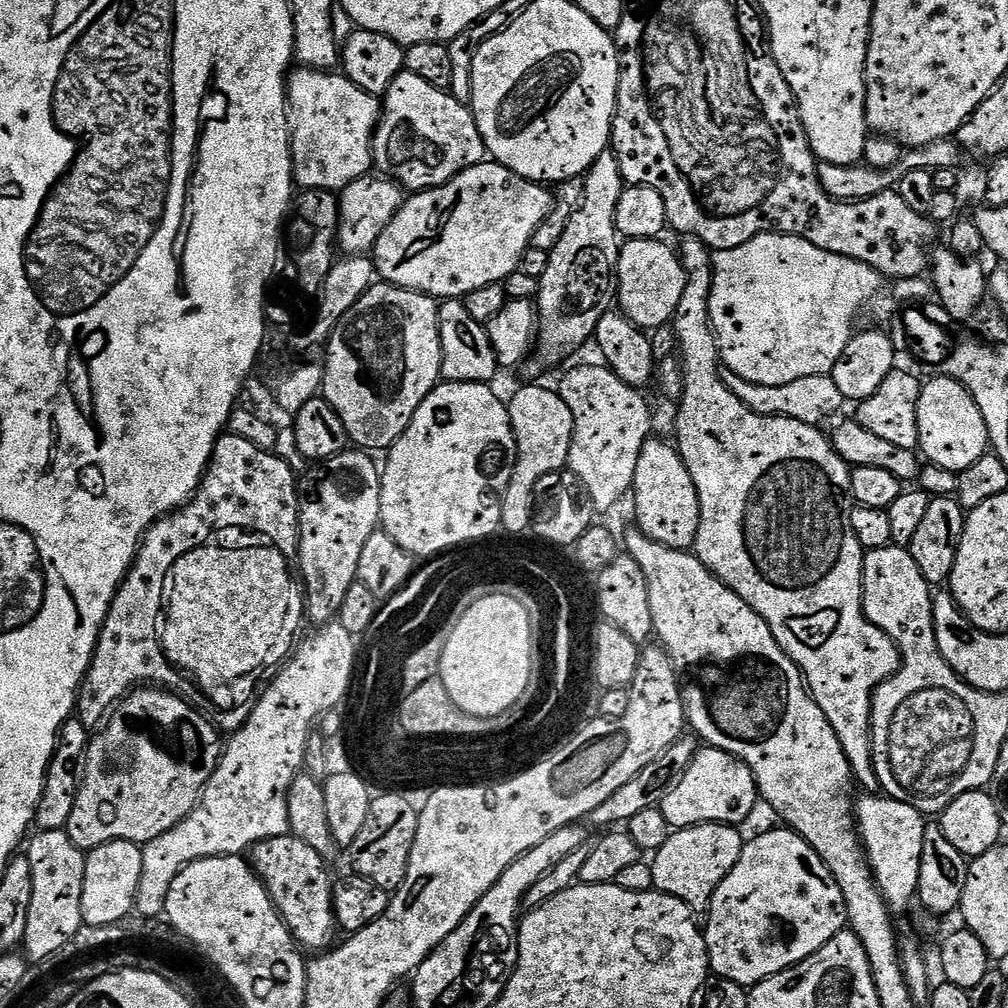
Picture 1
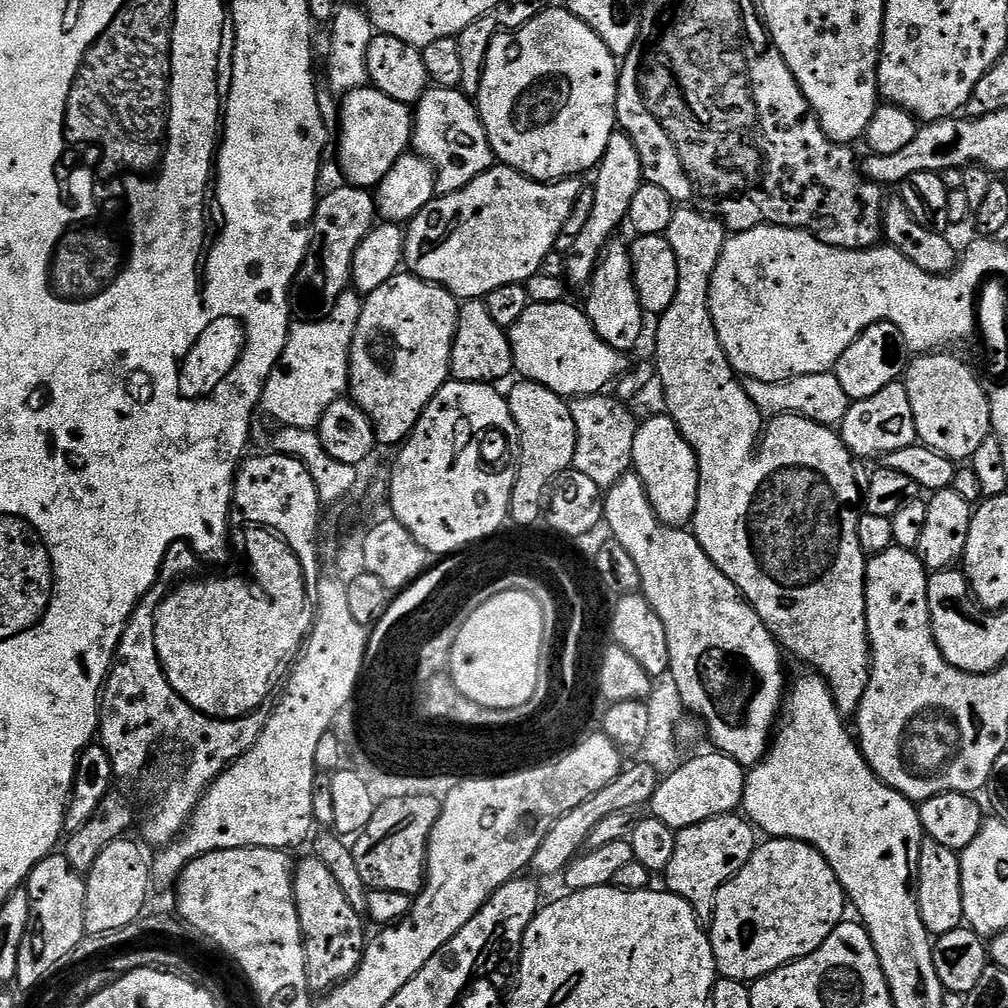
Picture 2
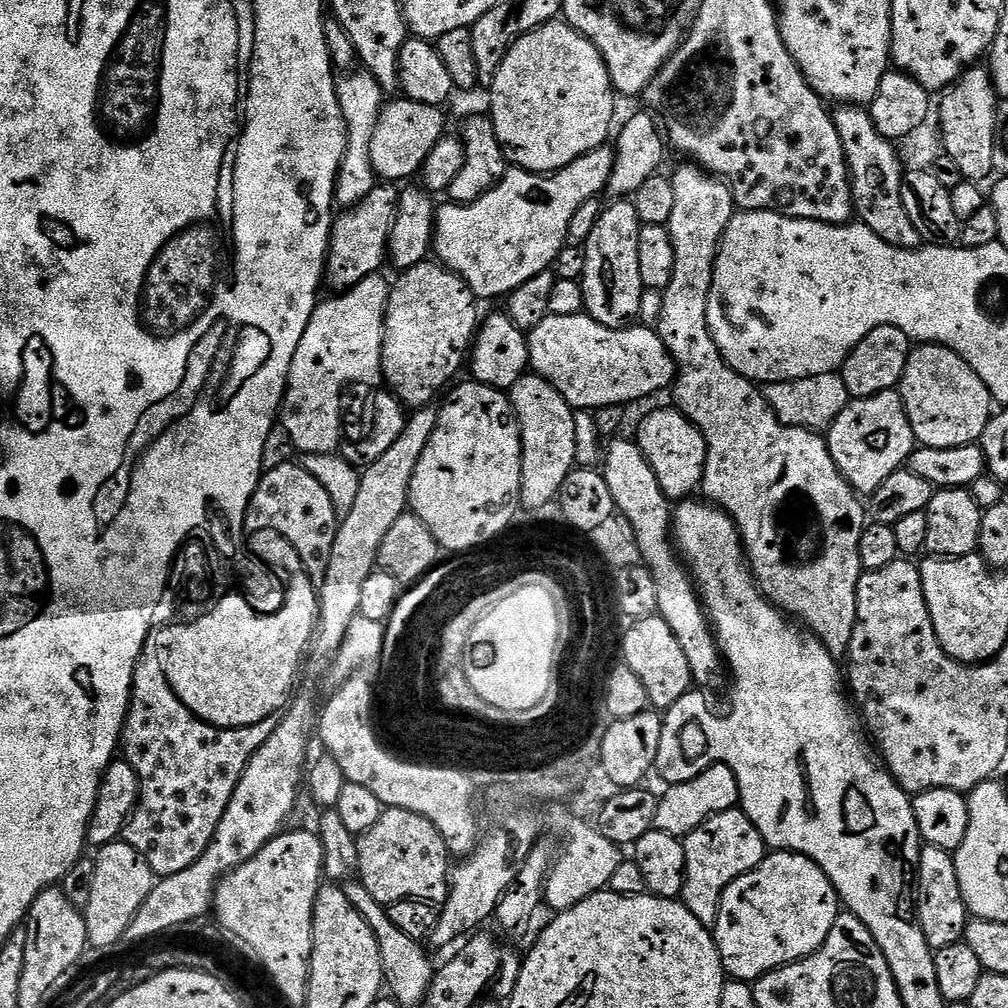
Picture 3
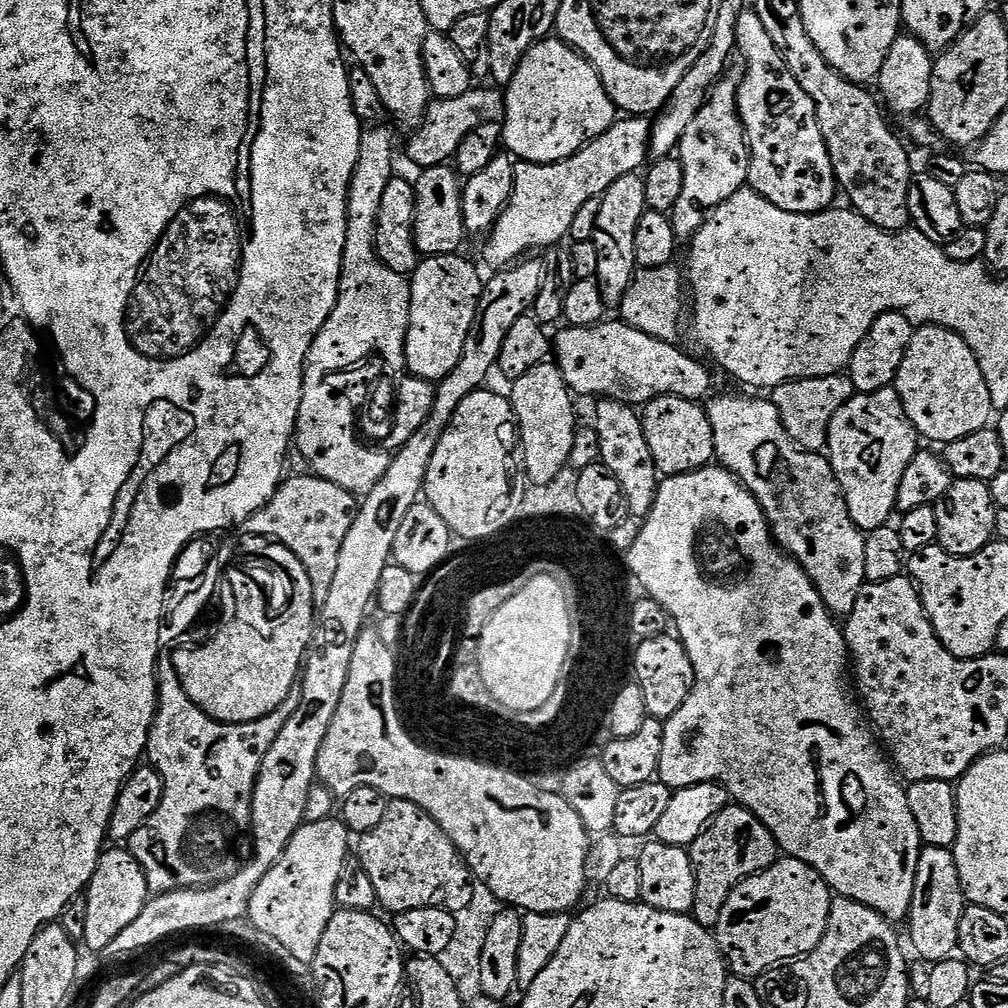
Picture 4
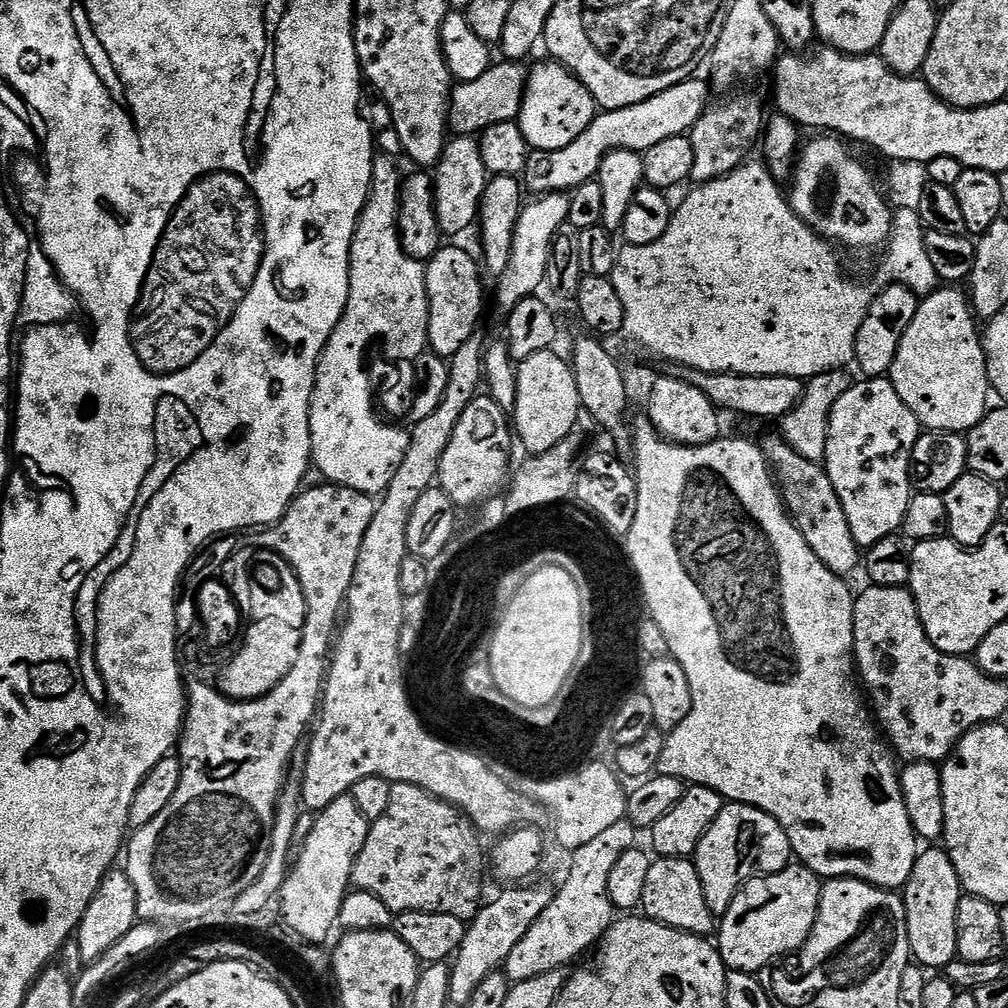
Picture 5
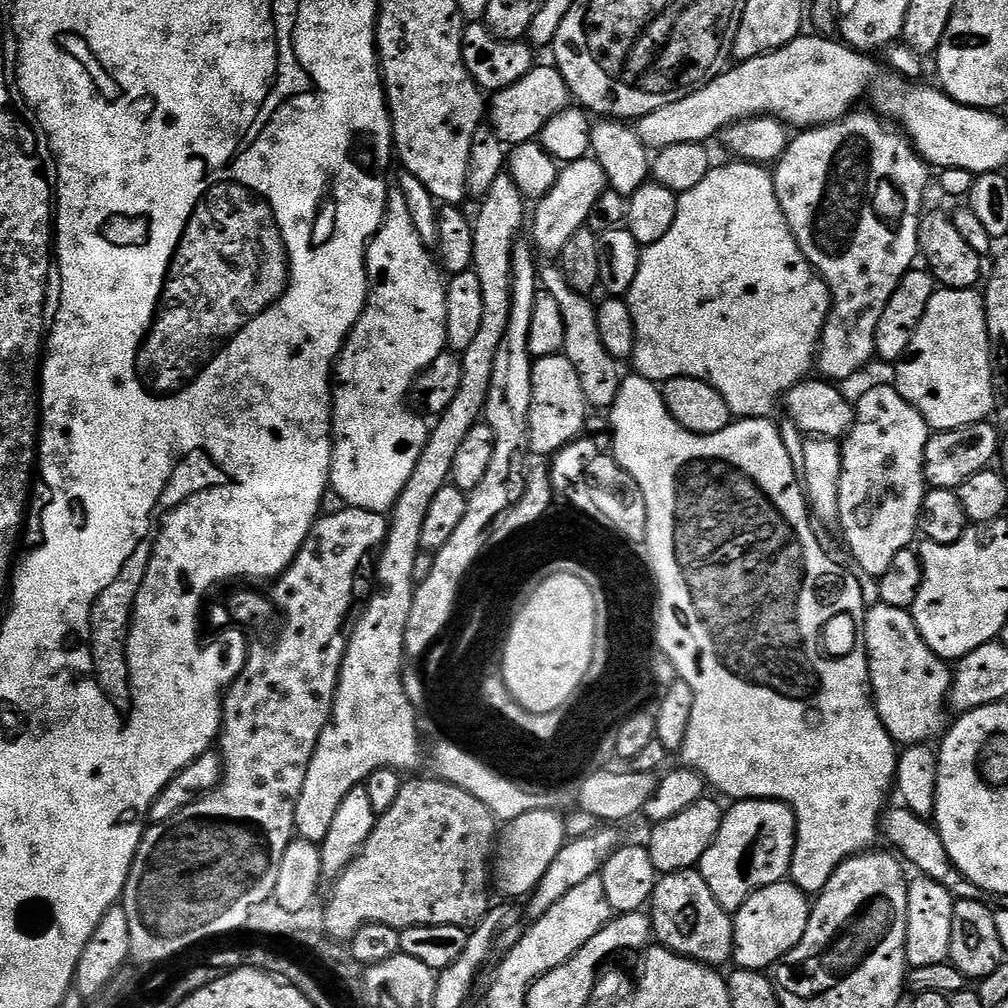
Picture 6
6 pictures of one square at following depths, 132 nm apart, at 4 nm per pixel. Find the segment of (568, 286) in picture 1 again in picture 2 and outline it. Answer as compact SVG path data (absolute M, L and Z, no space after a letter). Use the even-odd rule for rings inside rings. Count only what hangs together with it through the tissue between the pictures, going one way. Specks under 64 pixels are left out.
M623 130L613 132L610 142L606 146L606 154L600 159L598 167L595 169L594 177L596 181L591 181L590 186L594 190L594 210L590 210L590 218L586 222L582 234L578 234L578 242L574 242L572 251L566 256L566 276L569 281L571 279L576 284L587 285L592 279L596 265L600 263L600 254L604 248L613 239L612 236L628 219L628 211L630 210L630 202L634 202L634 194L638 194L641 184L645 183L644 171L642 170L642 162L638 158L638 150L634 146L632 137Z

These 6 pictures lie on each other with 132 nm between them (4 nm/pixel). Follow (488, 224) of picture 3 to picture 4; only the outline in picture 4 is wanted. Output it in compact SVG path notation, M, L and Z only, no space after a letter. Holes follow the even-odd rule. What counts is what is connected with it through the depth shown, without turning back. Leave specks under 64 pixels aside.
M628 116L617 119L597 140L591 140L582 151L556 164L517 163L508 207L483 241L485 262L492 270L504 270L523 261L531 248L547 250L559 245L563 241L560 239L571 233L574 218L586 202L603 196L618 178L639 173L645 167L650 156L648 139L651 133L651 119Z

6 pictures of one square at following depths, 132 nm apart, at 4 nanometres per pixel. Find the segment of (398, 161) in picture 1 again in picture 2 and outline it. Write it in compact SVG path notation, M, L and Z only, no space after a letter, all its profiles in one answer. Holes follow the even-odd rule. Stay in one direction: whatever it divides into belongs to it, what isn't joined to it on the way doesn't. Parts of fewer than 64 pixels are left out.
M429 87L419 104L415 105L411 147L416 155L429 160L435 168L436 190L442 196L462 190L462 186L494 164L492 147L475 103L454 88Z

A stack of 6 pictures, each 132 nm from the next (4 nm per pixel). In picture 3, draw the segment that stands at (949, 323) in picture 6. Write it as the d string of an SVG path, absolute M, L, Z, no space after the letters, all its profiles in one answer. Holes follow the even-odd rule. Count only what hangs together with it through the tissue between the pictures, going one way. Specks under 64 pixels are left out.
M941 344L913 347L898 391L904 399L912 433L926 448L953 448L977 443L982 430L986 430L988 419L994 415L994 401L982 378L978 378L968 363L954 354L954 350Z

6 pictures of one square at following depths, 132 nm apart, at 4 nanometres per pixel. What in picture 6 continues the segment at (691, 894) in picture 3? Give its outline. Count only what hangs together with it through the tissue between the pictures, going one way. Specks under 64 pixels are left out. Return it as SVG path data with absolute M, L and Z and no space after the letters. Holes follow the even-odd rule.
M741 800L733 803L724 814L724 821L714 838L712 845L702 854L698 870L710 886L710 894L729 914L735 914L739 908L758 890L771 884L781 883L789 875L792 867L792 855L796 845L796 815L783 800Z

